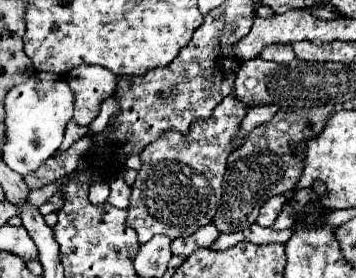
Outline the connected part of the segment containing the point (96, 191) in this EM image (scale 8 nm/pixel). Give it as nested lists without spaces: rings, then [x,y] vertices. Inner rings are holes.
[[[106,180],[104,182],[96,182],[96,184],[90,186],[88,200],[92,204],[102,204],[102,202],[106,202],[106,198],[108,198],[108,182]]]

